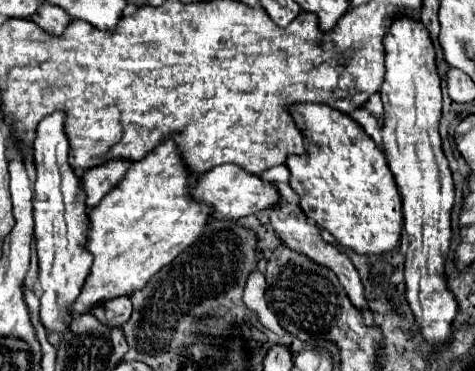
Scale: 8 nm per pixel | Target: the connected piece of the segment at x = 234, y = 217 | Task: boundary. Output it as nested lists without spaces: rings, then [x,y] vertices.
[[[218,165],[218,167],[210,169],[208,173],[196,177],[196,181],[192,185],[192,197],[194,197],[194,201],[212,205],[210,219],[238,221],[240,217],[274,207],[278,203],[278,189],[274,183],[268,183],[256,175],[250,175],[238,165]]]

